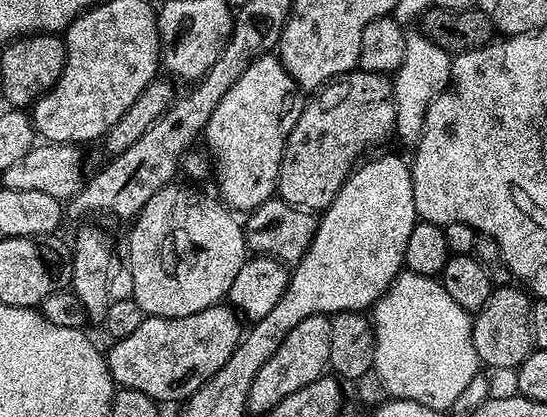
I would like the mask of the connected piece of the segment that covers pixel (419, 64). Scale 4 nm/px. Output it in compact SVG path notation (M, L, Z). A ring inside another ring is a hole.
M422 35L412 36L405 43L405 59L393 75L395 87L395 132L408 147L418 142L425 127L425 115L431 106L431 100L443 92L451 83L452 54L446 53L437 43Z

